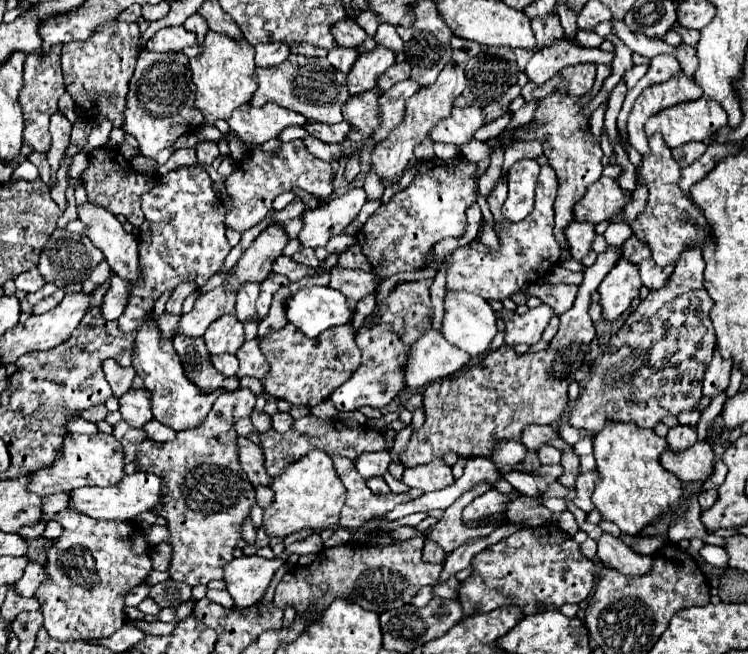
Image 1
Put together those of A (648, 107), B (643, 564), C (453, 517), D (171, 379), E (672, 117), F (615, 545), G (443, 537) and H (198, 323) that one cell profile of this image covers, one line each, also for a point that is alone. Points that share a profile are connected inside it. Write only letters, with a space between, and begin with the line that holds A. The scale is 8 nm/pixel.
A
B F
C G
D
E
H

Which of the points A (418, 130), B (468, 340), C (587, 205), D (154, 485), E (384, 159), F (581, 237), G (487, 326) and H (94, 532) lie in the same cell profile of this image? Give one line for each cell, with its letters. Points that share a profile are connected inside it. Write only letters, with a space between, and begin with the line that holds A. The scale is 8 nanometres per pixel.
A E
B G
C
D
F
H

